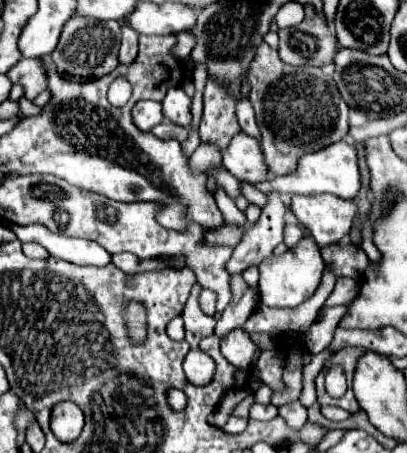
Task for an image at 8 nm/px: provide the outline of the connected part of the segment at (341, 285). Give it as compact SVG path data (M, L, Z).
M342 277L342 279L336 281L336 287L334 287L332 295L326 299L324 305L326 305L326 307L332 307L332 305L346 305L346 303L350 303L350 301L358 295L358 291L360 291L360 287L358 287L358 283L356 283L354 279Z

